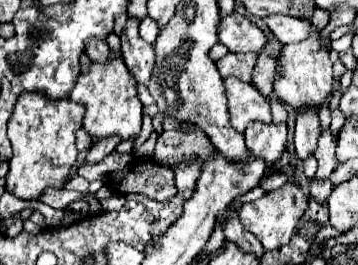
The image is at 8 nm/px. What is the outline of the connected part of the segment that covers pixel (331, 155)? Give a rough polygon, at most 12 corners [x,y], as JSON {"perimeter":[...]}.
{"perimeter":[[330,131],[320,135],[314,157],[318,171],[314,179],[330,179],[338,167],[336,137]]}

